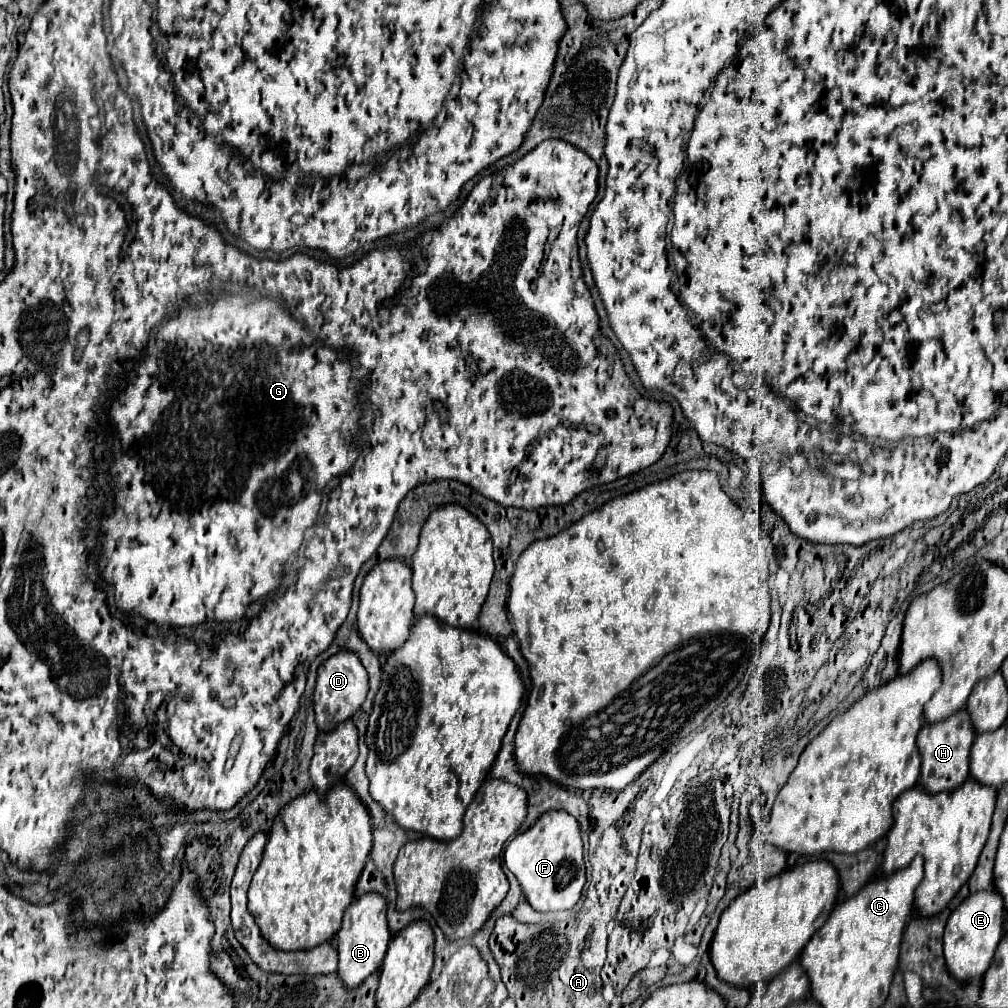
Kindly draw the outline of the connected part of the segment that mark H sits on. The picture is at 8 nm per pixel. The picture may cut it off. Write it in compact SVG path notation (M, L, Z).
M959 710L947 720L925 724L917 736L917 746L921 752L921 786L931 792L955 790L969 778L969 752L975 740L975 728L967 710Z

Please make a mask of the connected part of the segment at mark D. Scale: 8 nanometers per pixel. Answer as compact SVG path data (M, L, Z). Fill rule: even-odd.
M341 650L335 656L327 658L317 670L317 686L315 686L315 694L313 694L313 706L315 706L319 730L327 732L335 724L351 718L361 708L361 704L365 702L367 690L369 690L367 672L365 672L363 664L359 664L359 658L355 656L355 652ZM327 714L333 716L329 722L327 722Z

